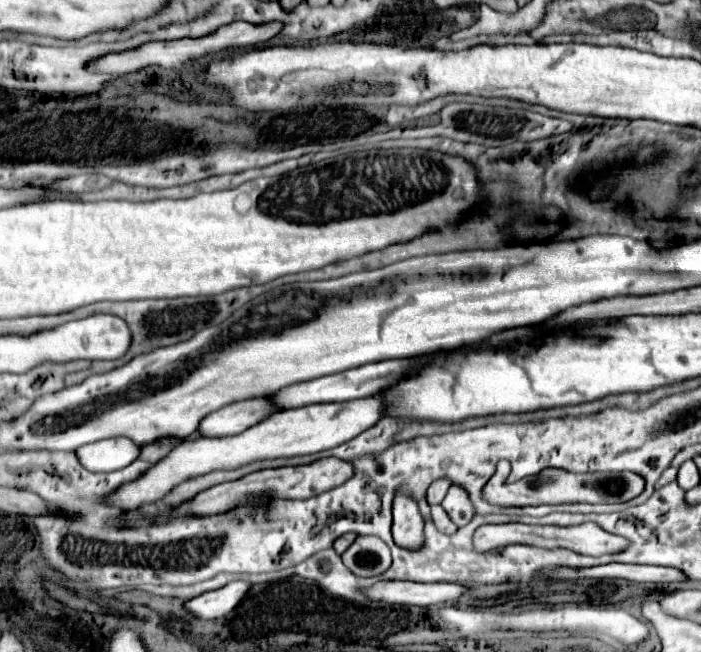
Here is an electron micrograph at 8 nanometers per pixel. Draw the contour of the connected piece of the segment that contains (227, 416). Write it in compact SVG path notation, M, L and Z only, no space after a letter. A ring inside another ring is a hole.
M269 396L239 400L205 416L199 424L199 432L203 436L235 436L275 412L279 412L279 408L271 402Z

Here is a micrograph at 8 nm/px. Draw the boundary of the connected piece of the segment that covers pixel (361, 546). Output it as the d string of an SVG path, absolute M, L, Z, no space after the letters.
M357 536L343 552L343 562L355 576L379 576L391 566L391 550L379 536Z

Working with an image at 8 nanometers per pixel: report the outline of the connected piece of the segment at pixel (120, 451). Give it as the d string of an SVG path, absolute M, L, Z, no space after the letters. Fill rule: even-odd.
M125 436L85 444L83 448L77 450L81 464L89 472L115 472L137 460L139 454L141 454L139 444L127 440Z

